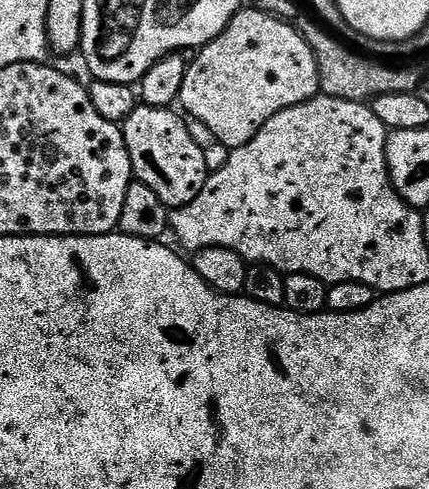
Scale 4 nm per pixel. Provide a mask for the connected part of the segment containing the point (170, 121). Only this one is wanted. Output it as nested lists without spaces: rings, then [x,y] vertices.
[[[139,105],[124,124],[134,179],[148,185],[148,189],[171,209],[188,206],[200,189],[204,189],[208,178],[206,155],[185,122],[187,120],[177,110]]]

